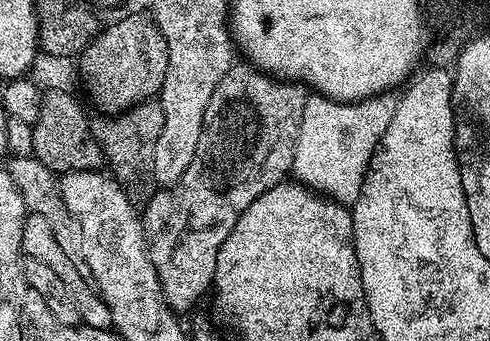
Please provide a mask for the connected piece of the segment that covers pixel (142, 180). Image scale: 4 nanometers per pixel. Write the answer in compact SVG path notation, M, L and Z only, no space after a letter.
M157 98L145 99L137 103L131 111L121 115L91 118L90 128L94 139L105 149L104 159L110 168L109 174L122 187L122 192L135 205L145 205L159 186L156 173L156 153L154 146L160 137L160 129L164 129L164 109Z

